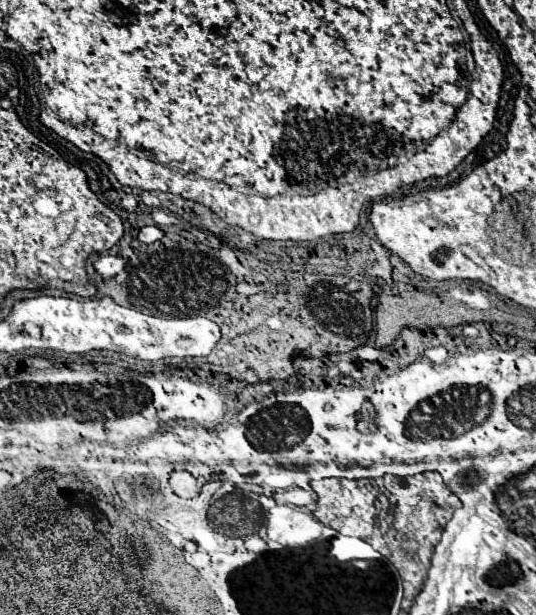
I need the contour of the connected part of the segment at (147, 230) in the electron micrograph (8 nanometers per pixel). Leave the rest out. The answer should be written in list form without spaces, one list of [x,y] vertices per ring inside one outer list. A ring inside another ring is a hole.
[[[143,226],[137,234],[137,240],[143,242],[143,244],[153,244],[157,240],[163,238],[163,232],[157,228],[157,226]]]

